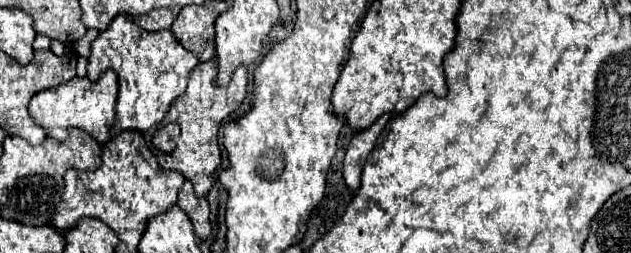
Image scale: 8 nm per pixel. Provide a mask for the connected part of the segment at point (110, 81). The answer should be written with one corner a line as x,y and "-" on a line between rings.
105,71
97,83
89,81
87,77
75,77
71,81
65,81
57,87
39,91
29,101
29,115
41,123
41,127
47,131
49,137
57,141
65,141
71,127
79,127
87,131
97,143
109,141
109,131
115,123
115,103
117,103
117,75
113,71

